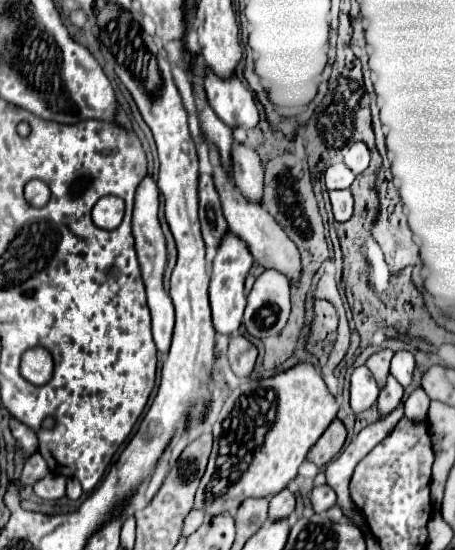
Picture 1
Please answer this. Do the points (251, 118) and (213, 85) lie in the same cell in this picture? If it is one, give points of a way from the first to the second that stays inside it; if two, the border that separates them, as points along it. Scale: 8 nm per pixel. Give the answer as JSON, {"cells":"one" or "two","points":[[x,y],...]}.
{"cells":"one","points":[[238,92]]}

